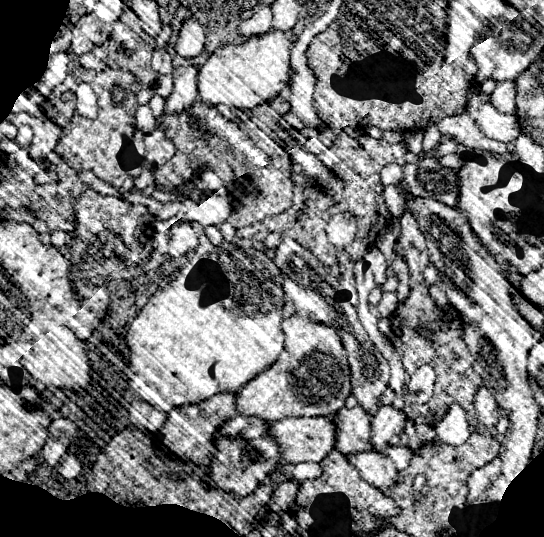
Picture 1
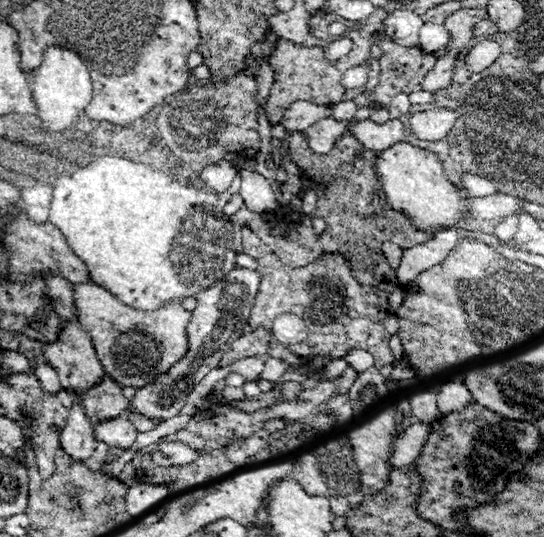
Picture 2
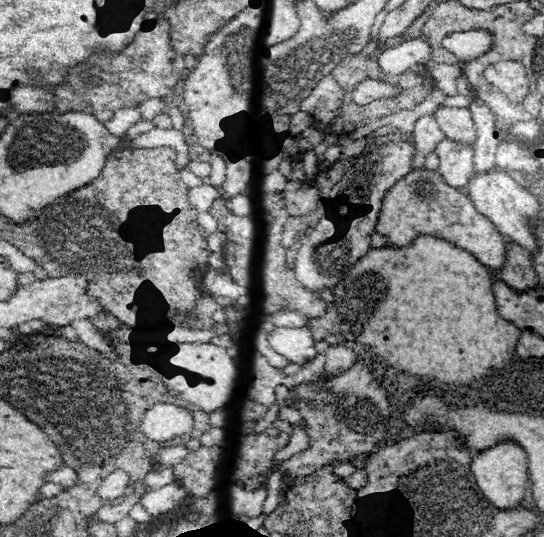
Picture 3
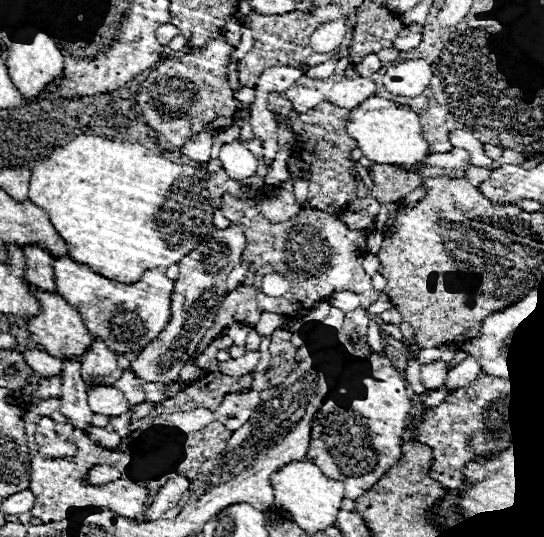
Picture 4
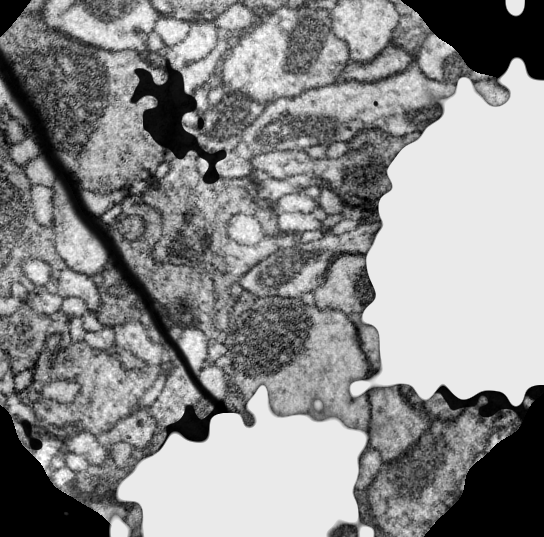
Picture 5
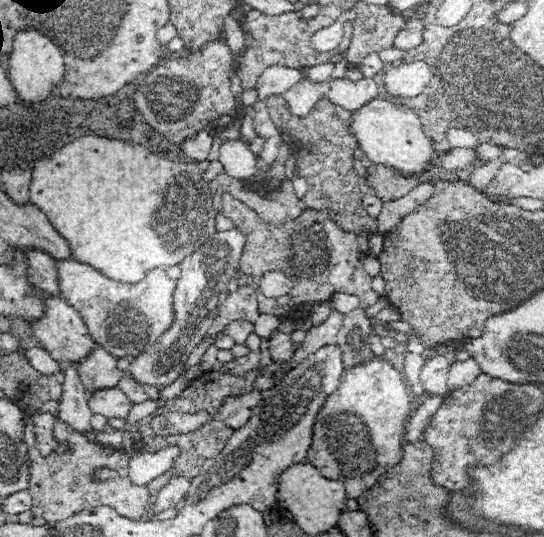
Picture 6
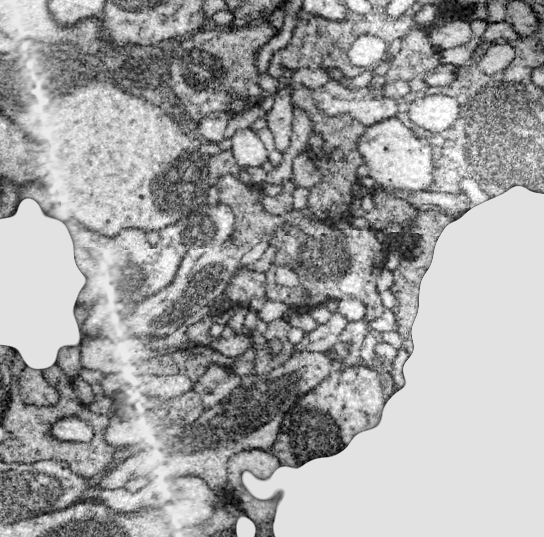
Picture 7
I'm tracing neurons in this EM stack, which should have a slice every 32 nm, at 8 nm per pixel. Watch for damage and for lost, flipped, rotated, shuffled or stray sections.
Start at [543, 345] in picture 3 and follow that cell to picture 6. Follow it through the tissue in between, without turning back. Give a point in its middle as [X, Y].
[16, 184]

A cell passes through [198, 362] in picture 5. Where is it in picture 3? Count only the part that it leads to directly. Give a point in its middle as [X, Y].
[293, 342]

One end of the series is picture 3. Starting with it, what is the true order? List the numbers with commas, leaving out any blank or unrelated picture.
3, 7, 4, 6, 2, 1, 5

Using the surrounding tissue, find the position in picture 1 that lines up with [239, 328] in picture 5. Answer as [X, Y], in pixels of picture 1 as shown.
[241, 249]

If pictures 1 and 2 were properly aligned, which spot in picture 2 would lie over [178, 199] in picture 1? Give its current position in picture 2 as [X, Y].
[281, 174]

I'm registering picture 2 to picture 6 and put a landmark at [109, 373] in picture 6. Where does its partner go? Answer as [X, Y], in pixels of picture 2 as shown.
[115, 399]

